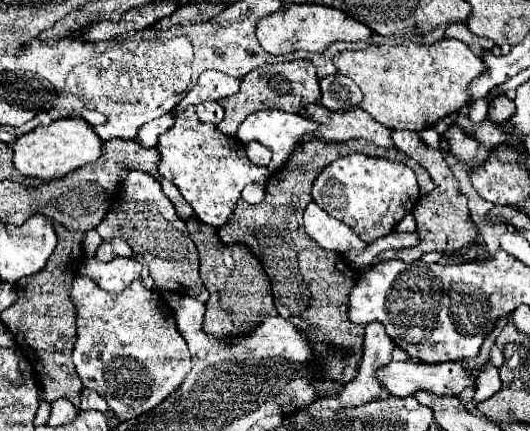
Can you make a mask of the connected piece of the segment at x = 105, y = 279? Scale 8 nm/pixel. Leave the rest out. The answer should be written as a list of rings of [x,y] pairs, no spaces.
[[[91,258],[81,264],[81,274],[87,274],[89,278],[93,278],[95,284],[107,292],[123,292],[135,278],[141,276],[141,264],[135,258],[115,258],[111,262],[99,262]]]

